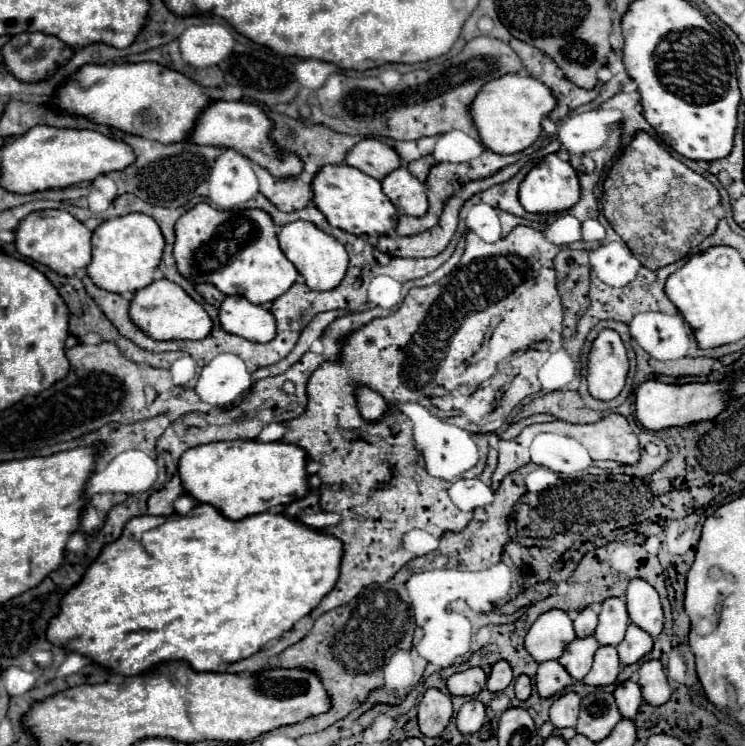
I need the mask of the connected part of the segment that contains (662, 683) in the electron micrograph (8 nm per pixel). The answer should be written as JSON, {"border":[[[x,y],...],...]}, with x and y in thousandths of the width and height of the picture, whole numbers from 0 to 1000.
{"border":[[[870,885],[859,893],[856,920],[862,925],[864,941],[872,946],[889,946],[899,936],[899,920],[883,885]]]}

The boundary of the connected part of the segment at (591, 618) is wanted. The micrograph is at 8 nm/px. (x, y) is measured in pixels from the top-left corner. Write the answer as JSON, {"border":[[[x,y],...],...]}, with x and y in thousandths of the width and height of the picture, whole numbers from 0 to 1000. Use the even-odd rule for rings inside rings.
{"border":[[[787,815],[784,820],[770,826],[770,845],[773,845],[773,855],[787,855],[792,850],[797,850],[803,836],[803,823],[795,815]]]}

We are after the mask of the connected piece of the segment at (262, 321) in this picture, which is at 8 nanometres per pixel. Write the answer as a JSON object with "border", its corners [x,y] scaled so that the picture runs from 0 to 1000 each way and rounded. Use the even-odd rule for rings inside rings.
{"border":[[[306,397],[295,410],[295,434],[303,445],[338,458],[362,458],[370,450],[370,426],[357,410],[344,410],[328,397]]]}

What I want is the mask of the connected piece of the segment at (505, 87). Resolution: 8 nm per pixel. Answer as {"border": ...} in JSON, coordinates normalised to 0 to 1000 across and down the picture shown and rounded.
{"border":[[[682,99],[655,110],[644,121],[639,139],[634,139],[634,155],[655,201],[666,206],[693,206],[722,188],[728,177],[728,161],[746,145],[746,139],[749,137],[741,121],[725,107],[709,99]]]}

